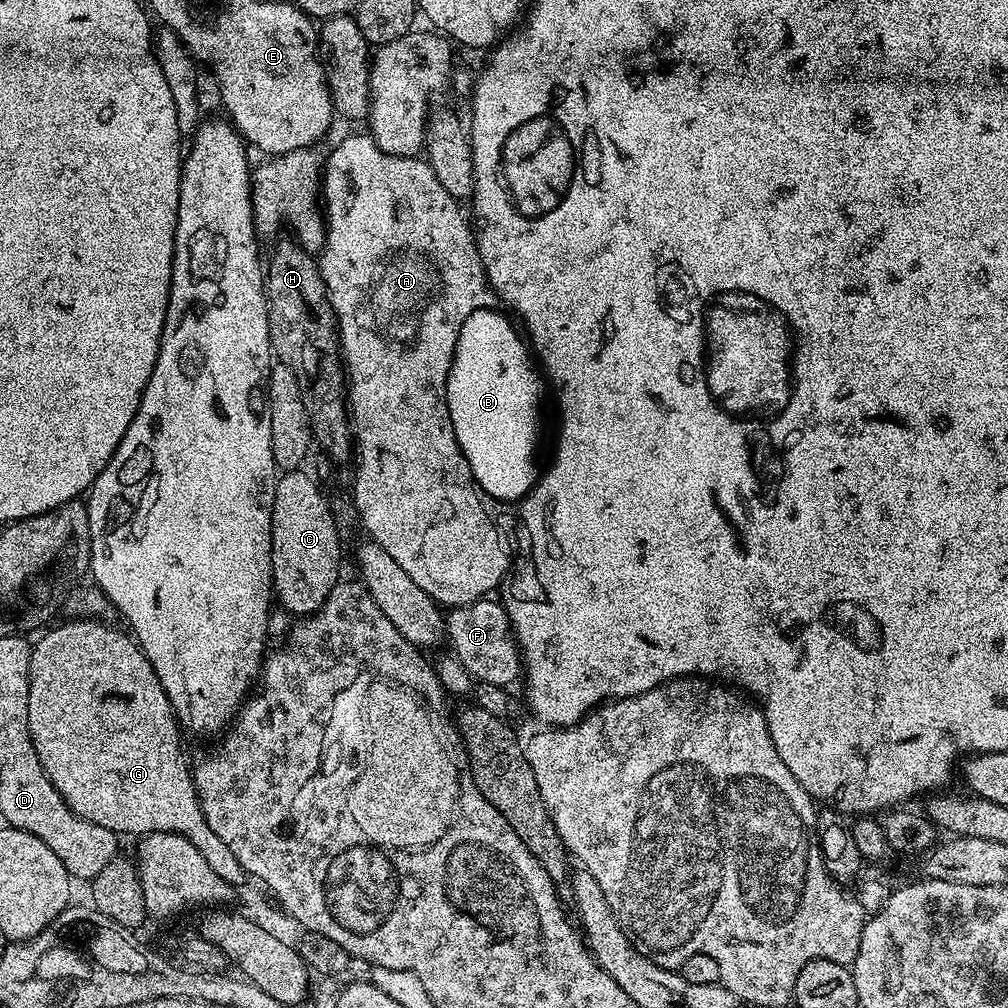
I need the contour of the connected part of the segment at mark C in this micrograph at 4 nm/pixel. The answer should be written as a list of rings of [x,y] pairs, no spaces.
[[[304,470],[285,471],[276,482],[272,511],[272,591],[279,607],[296,618],[319,612],[341,579],[340,551],[326,496]]]

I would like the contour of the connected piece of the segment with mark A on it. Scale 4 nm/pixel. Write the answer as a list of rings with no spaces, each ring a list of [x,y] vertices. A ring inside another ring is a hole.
[[[349,134],[331,151],[322,164],[322,212],[326,217],[326,231],[324,247],[318,253],[318,263],[332,313],[336,316],[336,324],[340,329],[341,355],[348,361],[352,374],[352,397],[356,414],[350,419],[354,429],[356,477],[352,480],[350,491],[360,515],[358,524],[363,531],[364,528],[368,531],[367,539],[382,546],[382,550],[386,550],[386,554],[390,554],[390,558],[394,558],[394,562],[398,562],[398,566],[402,566],[402,570],[406,570],[406,574],[410,574],[410,578],[414,578],[414,582],[418,582],[418,586],[422,586],[422,590],[426,590],[426,594],[430,594],[430,598],[437,604],[449,609],[472,604],[476,600],[485,599],[496,587],[497,591],[510,572],[509,553],[507,556],[500,549],[500,536],[484,509],[485,497],[477,487],[471,468],[455,440],[454,427],[450,422],[450,414],[447,413],[446,384],[459,331],[470,318],[470,314],[491,305],[491,300],[494,300],[494,293],[488,287],[488,275],[484,272],[480,251],[476,245],[474,228],[466,212],[464,217],[464,212],[460,209],[461,201],[450,195],[442,182],[438,182],[438,174],[434,174],[427,159],[384,153],[371,134]]]

